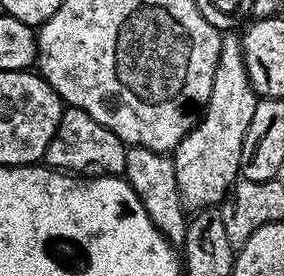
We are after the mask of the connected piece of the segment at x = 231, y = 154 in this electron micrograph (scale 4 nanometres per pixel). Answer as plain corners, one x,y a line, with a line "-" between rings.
235,33
224,34
213,73
213,93
209,93
209,101
195,128
175,146
173,152
177,189
184,208
211,209
219,205
215,203
222,204
228,198
240,178
241,145
245,141
245,129
249,129
256,102
257,96
245,73
240,36

